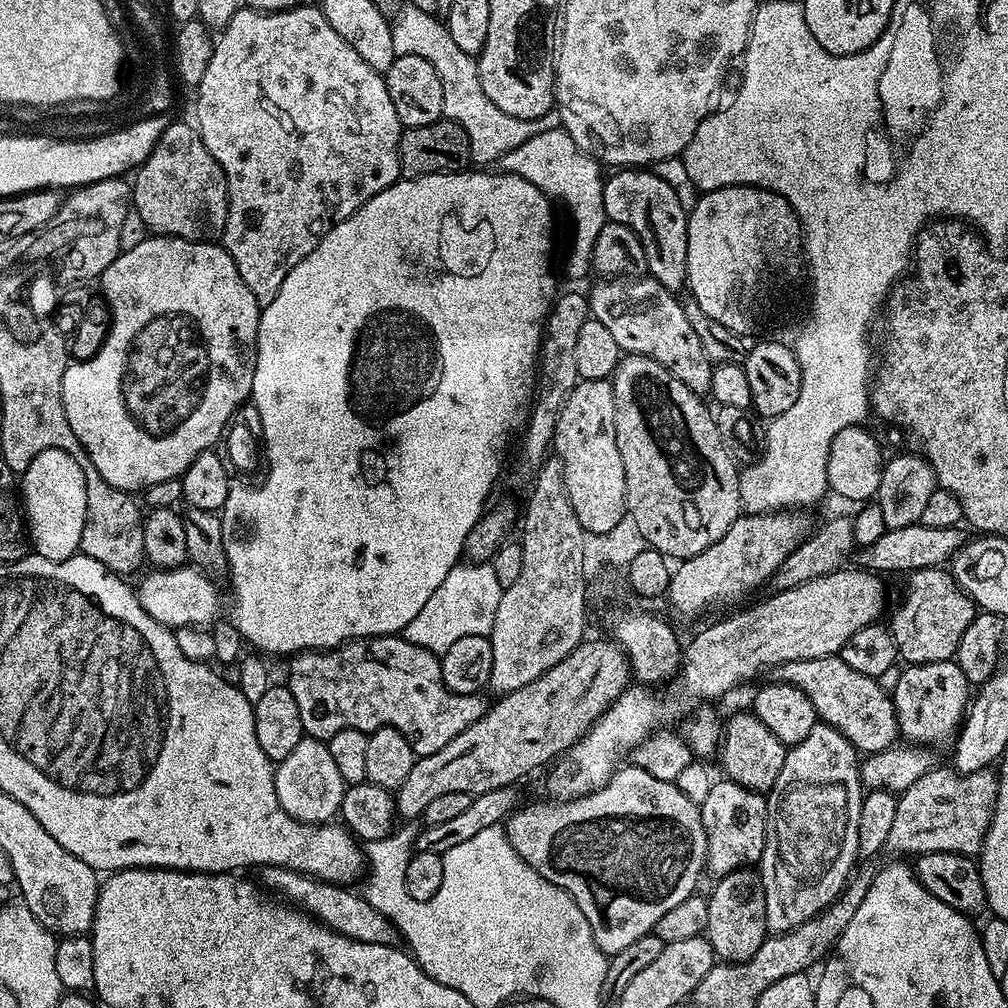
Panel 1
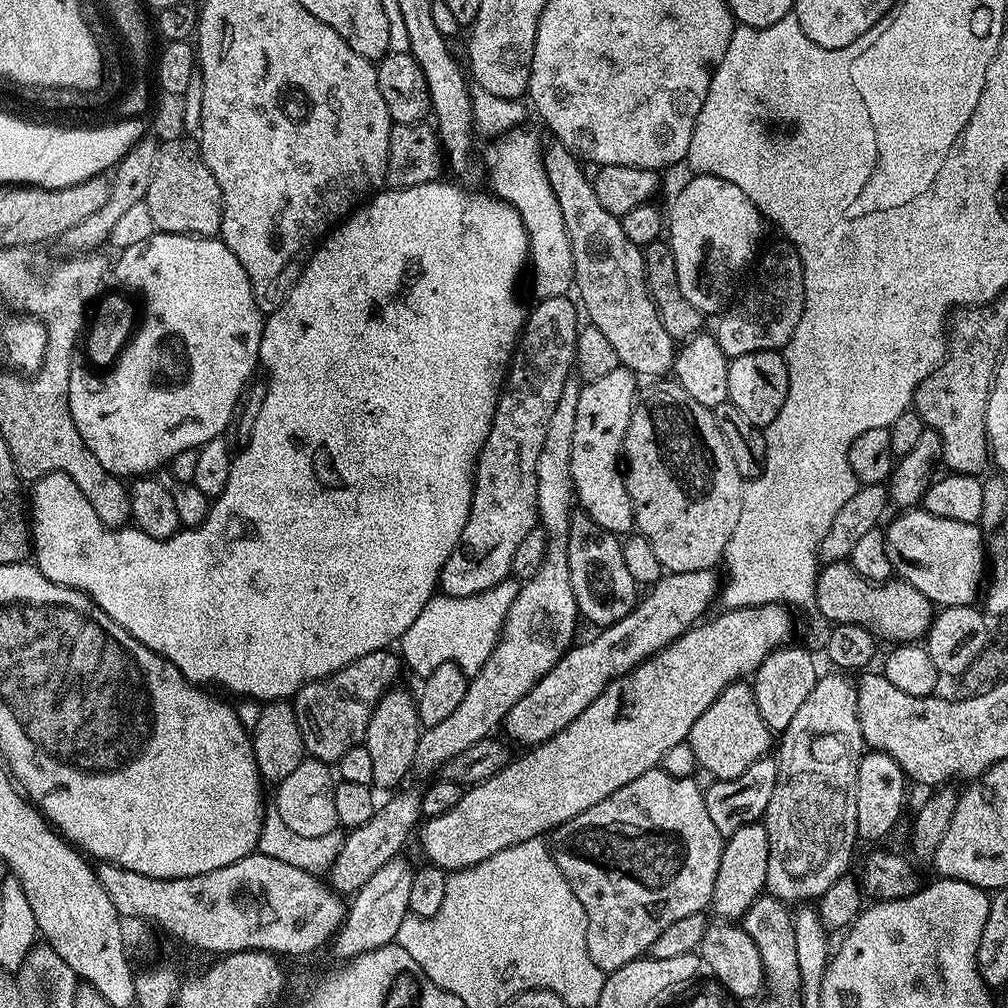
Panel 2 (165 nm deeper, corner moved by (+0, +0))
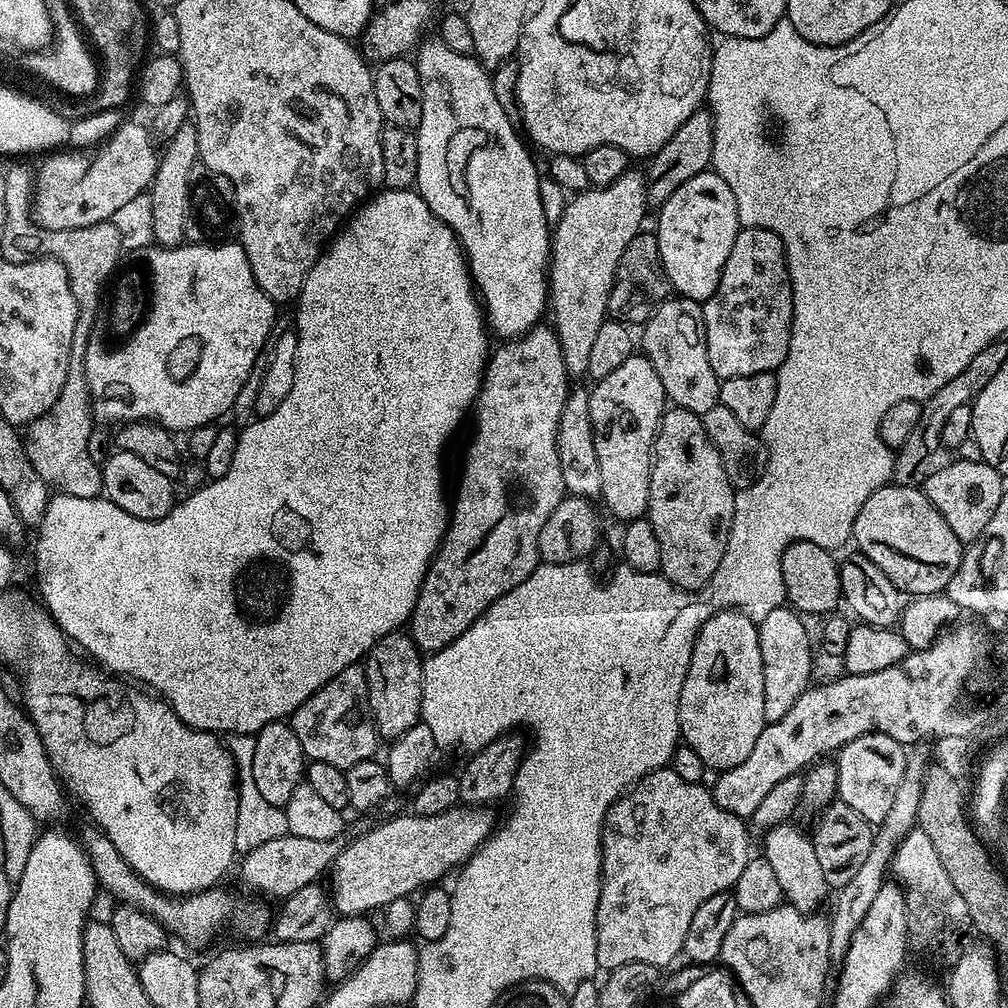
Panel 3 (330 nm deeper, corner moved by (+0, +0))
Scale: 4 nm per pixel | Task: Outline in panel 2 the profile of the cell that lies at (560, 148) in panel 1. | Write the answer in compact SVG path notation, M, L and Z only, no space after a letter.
M521 126L503 132L489 144L492 145L484 152L484 164L488 167L491 191L518 210L518 218L522 218L522 226L526 226L533 297L545 300L568 296L576 279L574 254L570 234L566 234L566 226L562 222L558 198L554 198L554 190L546 178L544 148L540 144L539 134L531 132L528 126Z

